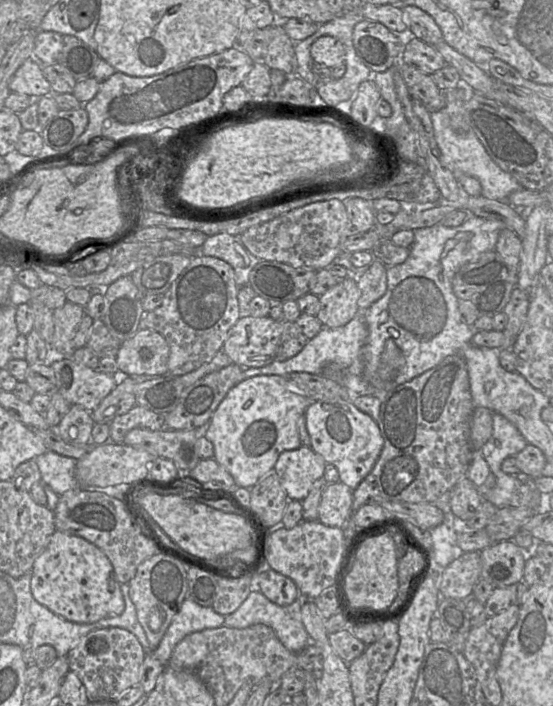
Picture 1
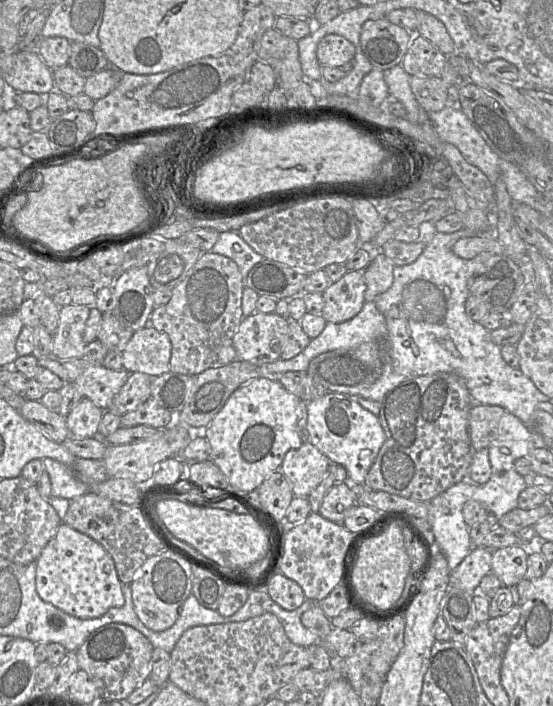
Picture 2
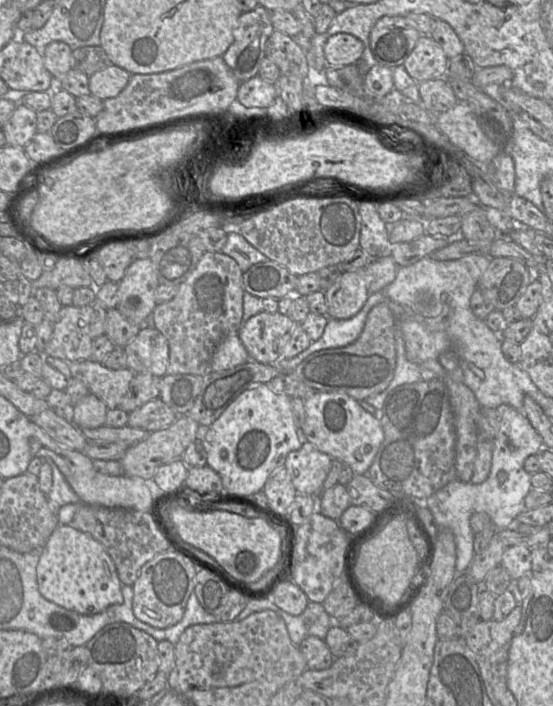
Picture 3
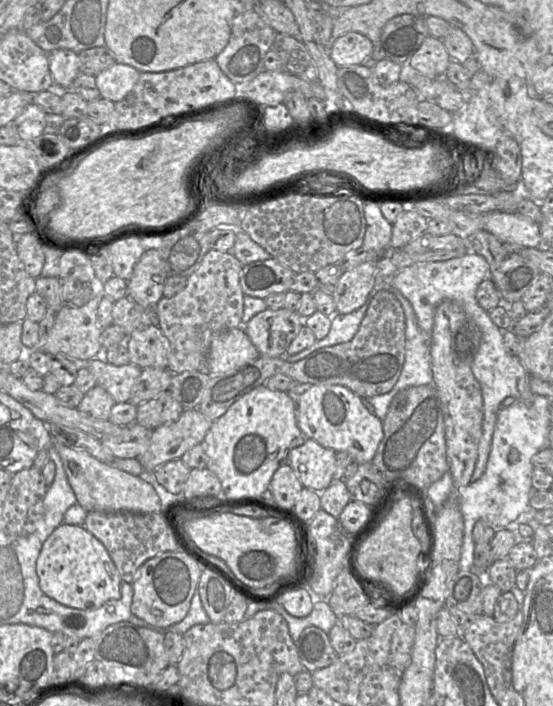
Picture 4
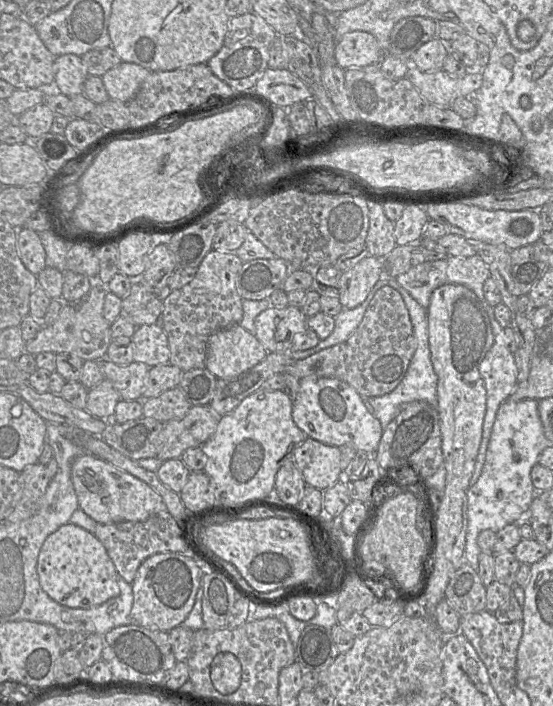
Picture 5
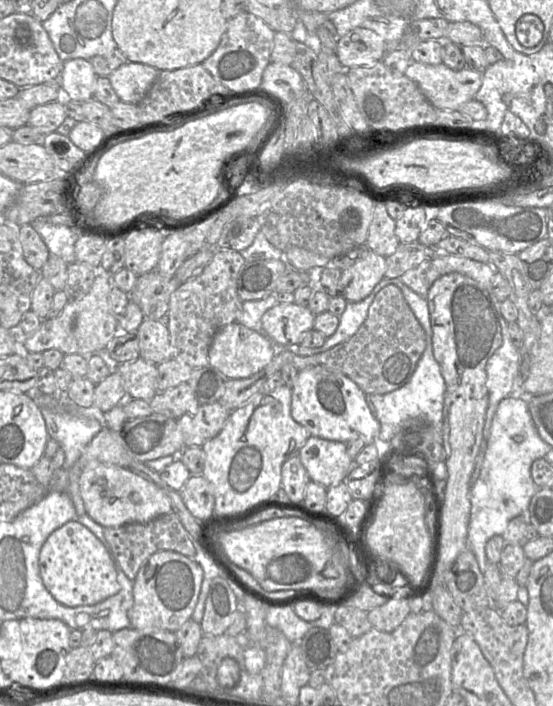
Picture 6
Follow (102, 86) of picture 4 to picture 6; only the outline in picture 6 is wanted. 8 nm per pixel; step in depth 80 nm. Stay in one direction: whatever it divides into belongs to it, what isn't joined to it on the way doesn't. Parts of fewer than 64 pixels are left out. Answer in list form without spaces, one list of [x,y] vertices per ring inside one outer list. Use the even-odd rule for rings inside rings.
[[[128,61],[113,71],[108,78],[120,101],[138,105],[151,88],[159,72],[153,66]]]

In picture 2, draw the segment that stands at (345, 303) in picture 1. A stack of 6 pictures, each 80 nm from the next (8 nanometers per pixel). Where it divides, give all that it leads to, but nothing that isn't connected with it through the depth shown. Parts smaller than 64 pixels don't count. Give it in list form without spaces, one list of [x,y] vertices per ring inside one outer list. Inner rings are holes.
[[[348,271],[323,292],[322,316],[327,322],[342,323],[355,317],[365,304],[363,271]]]

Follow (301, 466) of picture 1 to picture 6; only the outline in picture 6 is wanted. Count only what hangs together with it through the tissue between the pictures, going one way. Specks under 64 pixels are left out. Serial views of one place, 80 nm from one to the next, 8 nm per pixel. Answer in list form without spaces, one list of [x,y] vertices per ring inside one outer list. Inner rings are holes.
[[[310,436],[307,439],[299,451],[299,458],[311,481],[326,488],[336,486],[344,481],[354,466],[354,461],[348,455],[346,443],[325,440],[316,436]]]

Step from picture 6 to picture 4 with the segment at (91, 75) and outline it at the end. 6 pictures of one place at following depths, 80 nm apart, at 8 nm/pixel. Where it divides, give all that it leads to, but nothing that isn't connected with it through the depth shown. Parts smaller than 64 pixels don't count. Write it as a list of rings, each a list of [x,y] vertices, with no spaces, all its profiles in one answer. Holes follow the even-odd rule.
[[[56,49],[48,53],[48,59],[57,90],[68,90],[80,73],[78,54],[72,50]]]

